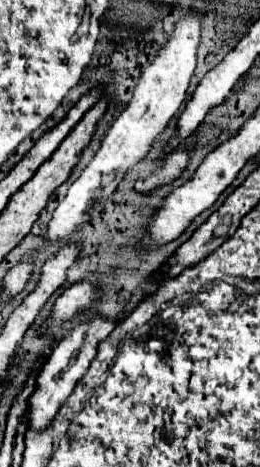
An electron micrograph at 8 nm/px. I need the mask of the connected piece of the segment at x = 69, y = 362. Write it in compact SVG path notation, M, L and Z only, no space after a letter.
M93 318L85 324L75 326L71 332L67 332L61 342L53 348L47 364L43 366L43 372L37 378L37 392L31 396L31 408L29 408L29 428L31 430L45 430L47 424L51 424L51 420L55 418L55 412L59 410L59 406L67 400L67 396L71 396L77 380L87 372L91 360L97 354L97 344L101 340L105 340L105 336L115 328L115 322L107 322L105 318Z

